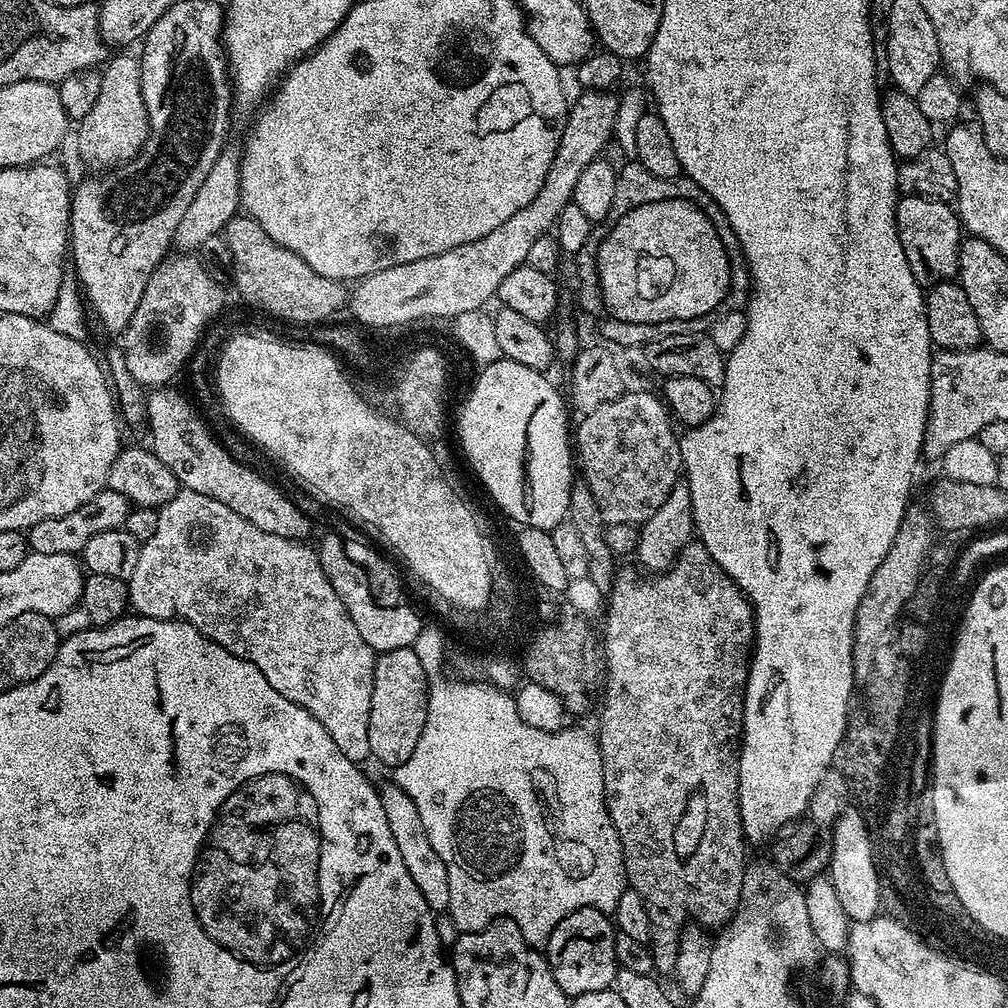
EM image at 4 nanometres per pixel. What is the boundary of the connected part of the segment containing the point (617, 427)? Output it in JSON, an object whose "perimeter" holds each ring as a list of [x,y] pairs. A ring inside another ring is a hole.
{"perimeter":[[[625,392],[618,398],[614,398],[614,402],[605,402],[603,406],[598,406],[598,410],[593,412],[585,412],[579,417],[580,425],[574,428],[574,456],[578,461],[578,472],[582,477],[582,481],[589,488],[590,494],[593,495],[594,501],[598,504],[601,516],[605,525],[609,524],[635,524],[637,526],[645,524],[654,514],[654,510],[658,510],[658,506],[662,506],[662,502],[666,502],[666,498],[670,495],[670,490],[674,490],[674,486],[681,479],[682,465],[680,463],[680,442],[678,439],[677,429],[674,427],[673,417],[670,415],[663,399],[659,395],[656,396],[652,392]]]}

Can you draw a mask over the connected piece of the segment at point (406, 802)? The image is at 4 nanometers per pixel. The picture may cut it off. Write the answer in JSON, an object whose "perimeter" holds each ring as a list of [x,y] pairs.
{"perimeter":[[[395,782],[380,784],[378,791],[386,810],[386,822],[390,822],[390,834],[394,834],[394,842],[398,842],[398,854],[402,854],[402,862],[410,878],[414,878],[414,886],[422,890],[422,898],[426,898],[426,906],[430,906],[433,913],[447,913],[450,906],[450,882],[446,878],[446,866],[442,858],[438,858],[438,850],[430,846],[426,826],[422,826],[422,818],[418,815],[418,806],[414,806],[410,796]]]}

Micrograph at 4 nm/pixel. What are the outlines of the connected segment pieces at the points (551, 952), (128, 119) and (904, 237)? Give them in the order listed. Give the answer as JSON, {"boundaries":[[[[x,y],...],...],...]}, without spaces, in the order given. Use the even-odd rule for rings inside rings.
{"boundaries":[[[[579,908],[574,910],[574,914],[562,918],[562,922],[558,922],[554,934],[550,934],[546,945],[546,959],[554,974],[554,982],[558,982],[558,986],[568,997],[590,994],[594,990],[606,990],[612,987],[612,983],[616,981],[618,967],[616,963],[616,934],[617,929],[614,927],[609,913],[607,911],[599,912],[597,908]]],[[[135,55],[116,56],[103,65],[101,89],[94,106],[79,121],[80,133],[76,136],[76,148],[88,164],[119,166],[139,152],[148,137],[148,115],[142,98],[140,62]]],[[[901,195],[896,201],[896,229],[902,250],[906,250],[910,274],[914,274],[919,284],[941,284],[959,273],[962,225],[955,207],[949,201],[935,200],[929,196]]]]}

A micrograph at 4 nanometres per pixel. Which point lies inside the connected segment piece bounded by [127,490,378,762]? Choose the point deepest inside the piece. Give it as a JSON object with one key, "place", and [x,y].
{"place":[263,597]}

